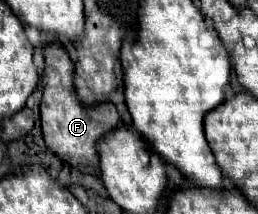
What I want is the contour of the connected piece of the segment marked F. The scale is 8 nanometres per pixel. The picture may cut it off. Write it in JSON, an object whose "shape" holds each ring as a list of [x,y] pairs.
{"shape":[[[53,40],[45,52],[45,66],[43,66],[43,100],[41,100],[41,128],[45,144],[69,166],[91,172],[97,170],[99,156],[97,156],[97,140],[107,134],[109,130],[121,126],[121,118],[117,108],[111,102],[101,102],[93,108],[85,106],[73,88],[73,62],[65,50],[65,46]]]}

